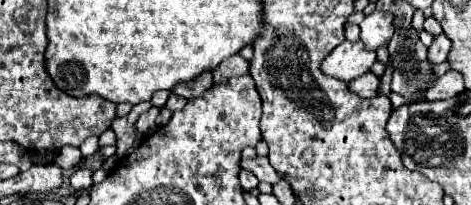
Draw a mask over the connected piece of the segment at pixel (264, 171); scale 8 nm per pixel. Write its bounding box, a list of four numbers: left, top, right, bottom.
[239,156,281,182]

